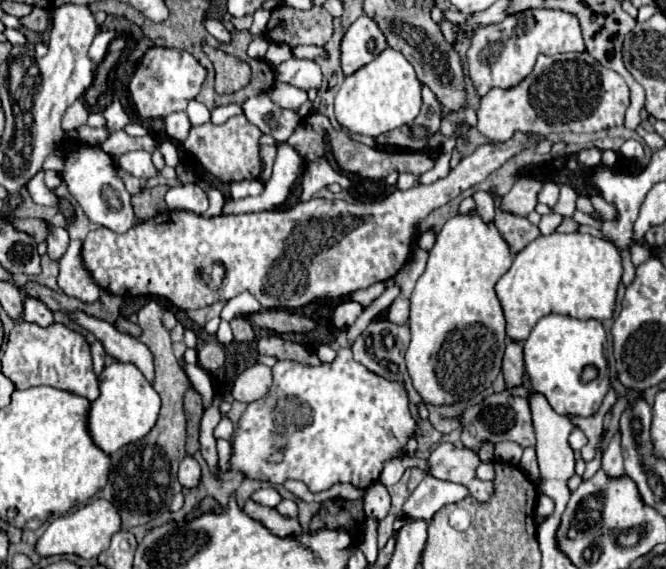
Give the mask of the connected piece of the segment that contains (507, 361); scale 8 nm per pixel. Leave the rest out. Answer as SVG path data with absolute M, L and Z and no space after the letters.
M509 342L507 350L505 350L505 356L503 356L503 378L505 378L505 386L507 388L523 386L523 372L525 372L523 344Z

